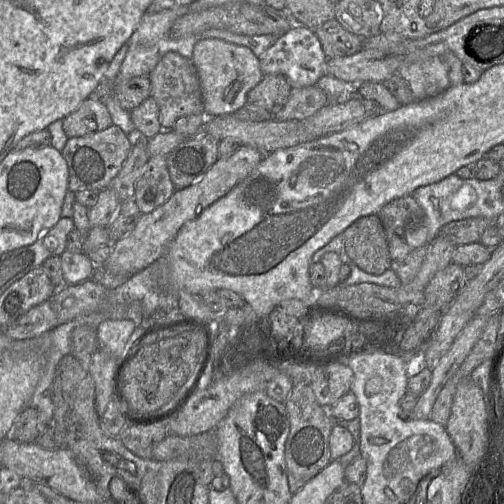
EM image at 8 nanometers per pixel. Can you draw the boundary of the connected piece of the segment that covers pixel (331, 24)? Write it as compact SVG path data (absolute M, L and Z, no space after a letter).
M335 18L326 21L314 31L328 59L351 56L363 49L364 40L343 28Z

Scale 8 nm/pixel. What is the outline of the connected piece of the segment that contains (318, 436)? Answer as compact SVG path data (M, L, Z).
M294 383L284 405L289 419L284 457L289 489L295 494L331 461L329 436L333 428L333 417L329 417L325 409L317 403L310 384Z

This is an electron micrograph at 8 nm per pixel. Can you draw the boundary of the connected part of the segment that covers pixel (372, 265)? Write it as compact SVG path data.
M377 215L357 219L342 235L344 258L364 272L380 275L391 267L387 236Z

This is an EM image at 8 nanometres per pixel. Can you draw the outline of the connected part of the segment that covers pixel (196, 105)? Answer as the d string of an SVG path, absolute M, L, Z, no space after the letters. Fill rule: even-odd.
M168 52L159 60L148 77L151 82L151 97L159 106L159 122L162 130L172 130L180 117L203 113L200 80L192 59L176 52Z

